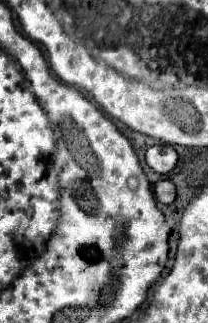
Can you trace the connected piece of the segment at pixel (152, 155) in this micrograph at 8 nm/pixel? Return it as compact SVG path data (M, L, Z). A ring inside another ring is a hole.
M159 144L147 148L145 160L151 166L151 170L155 170L157 174L169 174L177 164L177 152L173 150L173 146Z

